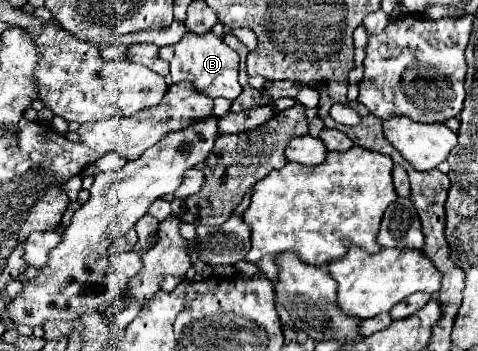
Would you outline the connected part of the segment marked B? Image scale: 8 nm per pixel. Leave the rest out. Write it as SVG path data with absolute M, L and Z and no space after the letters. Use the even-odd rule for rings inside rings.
M187 32L177 44L161 48L159 56L169 62L171 66L171 78L173 82L191 82L195 90L205 92L211 98L227 98L235 100L241 94L241 86L237 82L239 74L239 56L235 50L223 44L219 36L213 32L209 34L191 34Z

